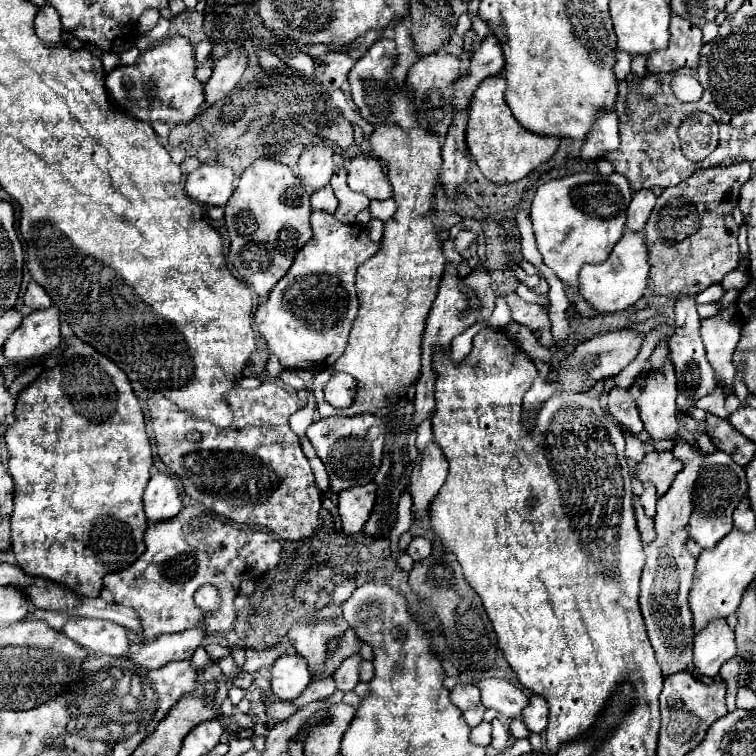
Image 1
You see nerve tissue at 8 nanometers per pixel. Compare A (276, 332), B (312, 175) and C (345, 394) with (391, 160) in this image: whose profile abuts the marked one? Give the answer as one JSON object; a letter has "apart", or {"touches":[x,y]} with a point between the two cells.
{"A":{"touches":[358,303]},"B":"apart","C":{"touches":[355,391]}}

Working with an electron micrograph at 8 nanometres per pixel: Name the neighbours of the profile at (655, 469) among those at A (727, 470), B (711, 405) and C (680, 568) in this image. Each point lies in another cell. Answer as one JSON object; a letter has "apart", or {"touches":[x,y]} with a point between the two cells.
{"A":"apart","B":"apart","C":{"touches":[676,474]}}

